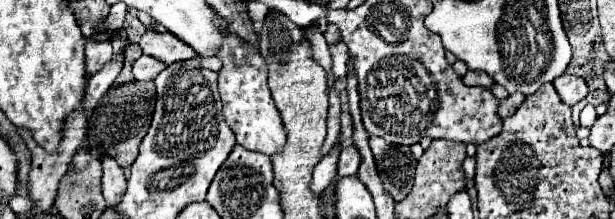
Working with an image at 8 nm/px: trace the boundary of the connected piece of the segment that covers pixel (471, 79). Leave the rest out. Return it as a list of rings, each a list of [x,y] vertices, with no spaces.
[[[468,71],[468,73],[464,75],[464,83],[466,83],[466,85],[482,85],[482,87],[486,87],[486,89],[490,89],[490,87],[494,85],[494,81],[492,81],[486,73],[478,73],[478,71]]]

